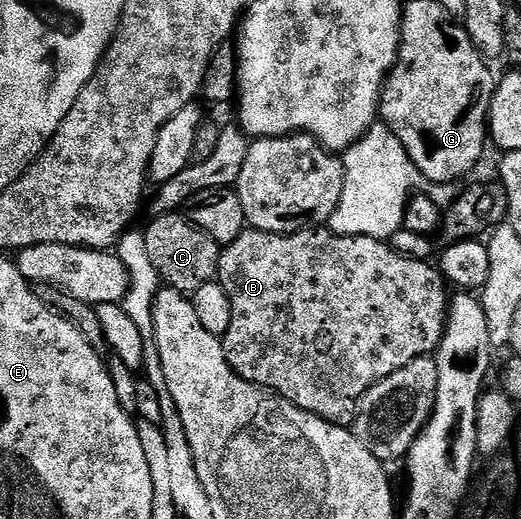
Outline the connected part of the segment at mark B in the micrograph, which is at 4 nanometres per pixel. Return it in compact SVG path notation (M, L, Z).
M327 228L299 230L296 234L286 235L245 229L244 234L238 236L238 240L223 247L220 252L218 281L222 288L226 288L226 296L230 296L230 328L222 339L226 360L234 373L248 382L293 402L298 408L322 420L332 422L336 426L351 427L356 420L356 408L360 405L360 398L366 392L370 392L374 384L386 380L386 376L398 372L398 368L406 368L410 360L435 355L440 347L444 326L448 323L450 286L439 269L430 263L428 260L414 260L402 256L387 241L366 236L342 236Z

